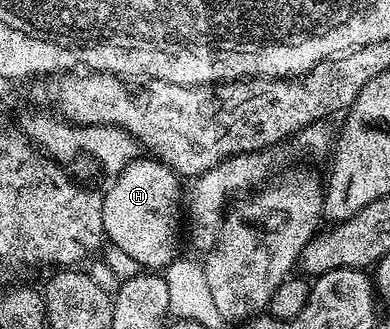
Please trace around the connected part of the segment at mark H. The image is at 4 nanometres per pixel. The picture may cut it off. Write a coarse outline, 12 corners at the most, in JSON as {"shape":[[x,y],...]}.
{"shape":[[135,158],[104,191],[108,243],[147,270],[180,257],[180,177]]}

